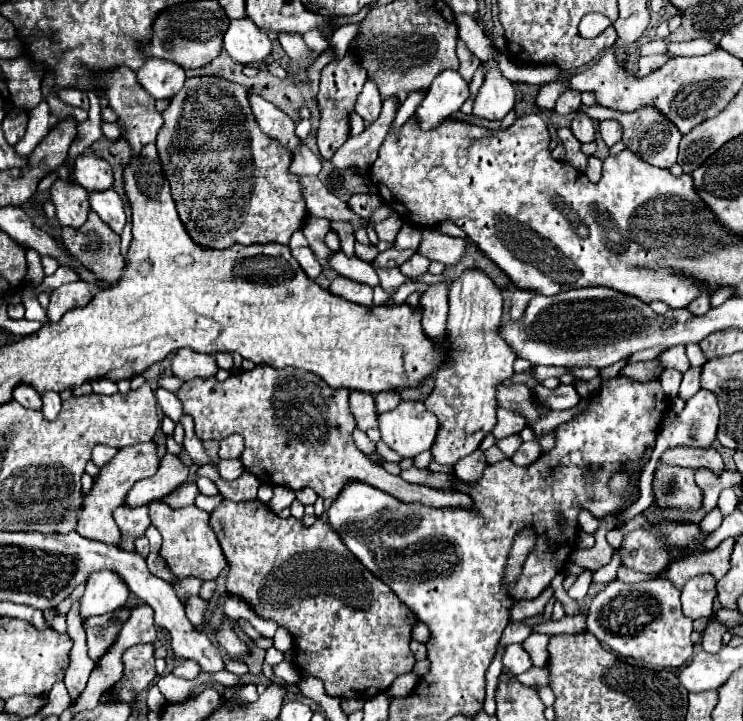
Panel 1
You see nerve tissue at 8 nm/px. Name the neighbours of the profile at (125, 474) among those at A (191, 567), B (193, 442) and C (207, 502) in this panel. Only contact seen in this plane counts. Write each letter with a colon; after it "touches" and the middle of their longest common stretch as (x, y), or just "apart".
A: apart
B: apart
C: apart

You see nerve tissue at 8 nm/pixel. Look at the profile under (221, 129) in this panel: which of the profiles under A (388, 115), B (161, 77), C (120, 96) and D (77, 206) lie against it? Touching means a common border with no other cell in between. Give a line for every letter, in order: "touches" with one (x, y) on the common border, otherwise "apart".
A: apart
B: touches (180, 89)
C: touches (159, 128)
D: apart

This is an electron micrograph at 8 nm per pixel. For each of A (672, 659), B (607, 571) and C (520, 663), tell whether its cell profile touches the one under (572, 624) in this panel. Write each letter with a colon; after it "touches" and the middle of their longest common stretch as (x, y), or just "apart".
A: touches (586, 622)
B: apart
C: apart

